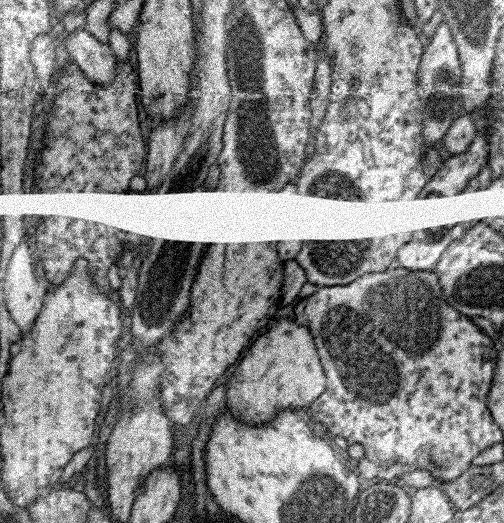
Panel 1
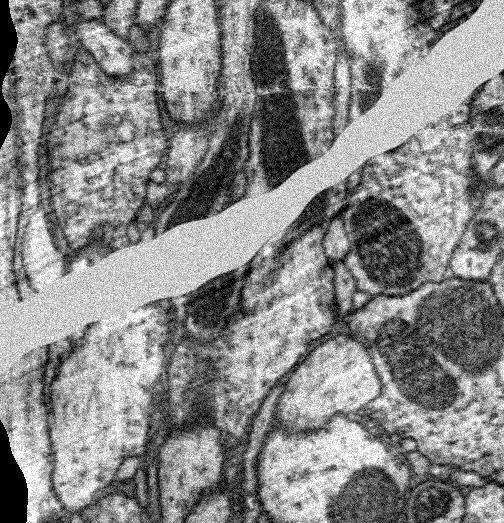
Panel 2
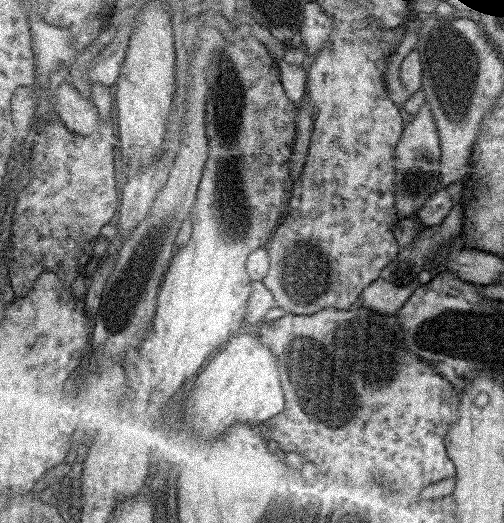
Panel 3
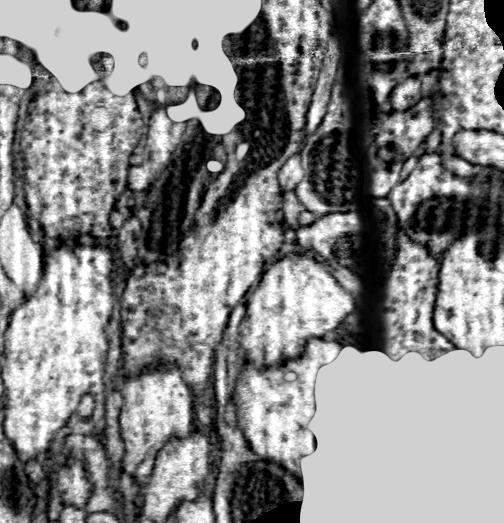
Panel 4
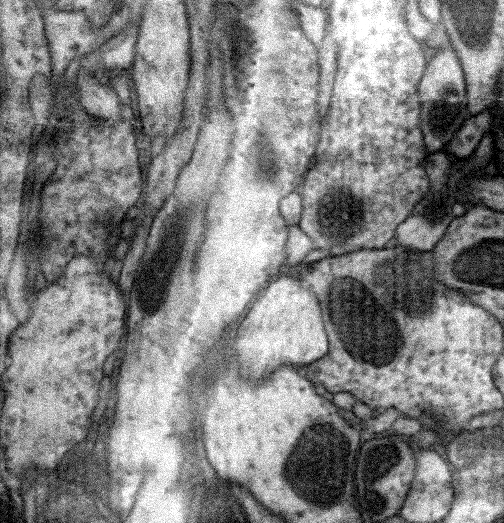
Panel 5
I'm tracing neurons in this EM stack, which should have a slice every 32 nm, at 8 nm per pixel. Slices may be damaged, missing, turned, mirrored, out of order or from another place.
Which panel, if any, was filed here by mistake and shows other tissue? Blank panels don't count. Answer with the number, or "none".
none

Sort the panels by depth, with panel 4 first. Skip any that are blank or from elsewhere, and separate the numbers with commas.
4, 2, 1, 3, 5

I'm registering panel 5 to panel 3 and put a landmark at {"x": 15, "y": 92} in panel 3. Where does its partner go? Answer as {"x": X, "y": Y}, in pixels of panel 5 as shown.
{"x": 32, "y": 81}

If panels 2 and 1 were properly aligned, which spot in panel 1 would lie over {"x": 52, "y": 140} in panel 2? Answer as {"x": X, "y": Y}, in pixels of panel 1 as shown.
{"x": 37, "y": 160}

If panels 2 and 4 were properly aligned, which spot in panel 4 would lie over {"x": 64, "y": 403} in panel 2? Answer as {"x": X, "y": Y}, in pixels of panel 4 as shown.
{"x": 19, "y": 348}

